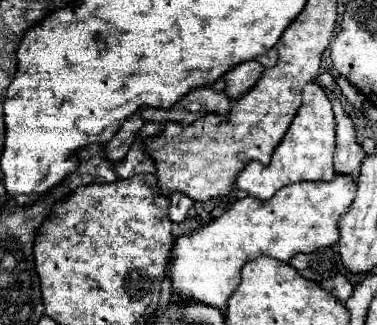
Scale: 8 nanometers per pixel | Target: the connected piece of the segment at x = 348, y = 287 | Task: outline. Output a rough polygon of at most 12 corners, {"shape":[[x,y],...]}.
{"shape":[[344,273],[324,279],[332,295],[348,301],[352,295],[352,283]]}

